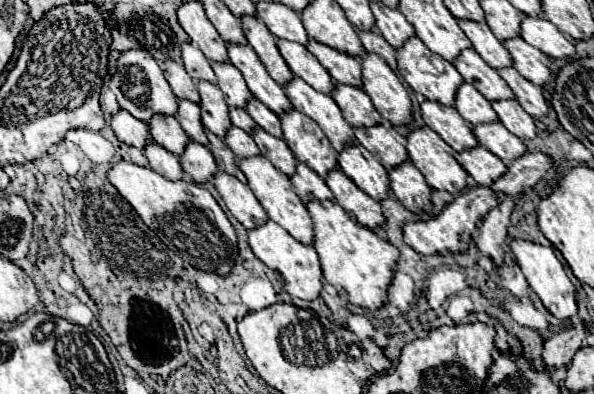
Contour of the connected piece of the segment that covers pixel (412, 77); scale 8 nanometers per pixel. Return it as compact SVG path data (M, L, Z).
M411 36L409 40L405 40L405 44L401 48L397 48L397 64L399 64L401 76L417 94L423 94L427 100L435 100L445 106L453 106L455 92L457 92L459 84L463 82L461 74L453 68L451 62L443 60L441 56L435 56L417 36Z

